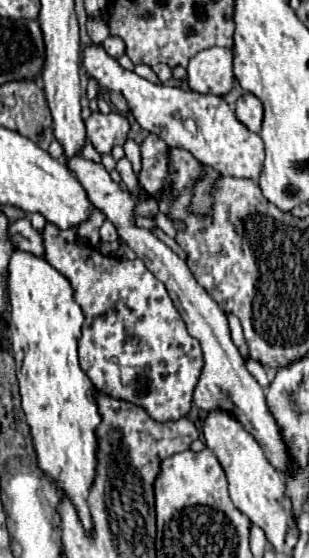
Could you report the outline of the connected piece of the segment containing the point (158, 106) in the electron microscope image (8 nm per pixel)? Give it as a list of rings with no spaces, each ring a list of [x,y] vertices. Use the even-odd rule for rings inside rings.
[[[94,44],[90,48],[86,48],[82,62],[84,62],[86,72],[100,86],[106,86],[108,90],[120,90],[124,94],[124,98],[128,100],[130,112],[136,116],[136,122],[144,130],[160,136],[170,148],[184,148],[184,150],[188,150],[198,162],[202,162],[204,166],[216,170],[222,176],[250,178],[250,180],[258,180],[260,178],[262,166],[264,166],[264,144],[262,144],[262,138],[256,132],[250,132],[236,118],[236,114],[230,110],[230,106],[220,96],[214,96],[214,94],[198,94],[198,92],[192,92],[192,90],[186,90],[184,92],[184,90],[174,88],[174,86],[158,86],[158,84],[152,84],[152,82],[140,78],[134,72],[126,72],[112,56],[106,54],[106,50],[102,46],[94,46]]]

